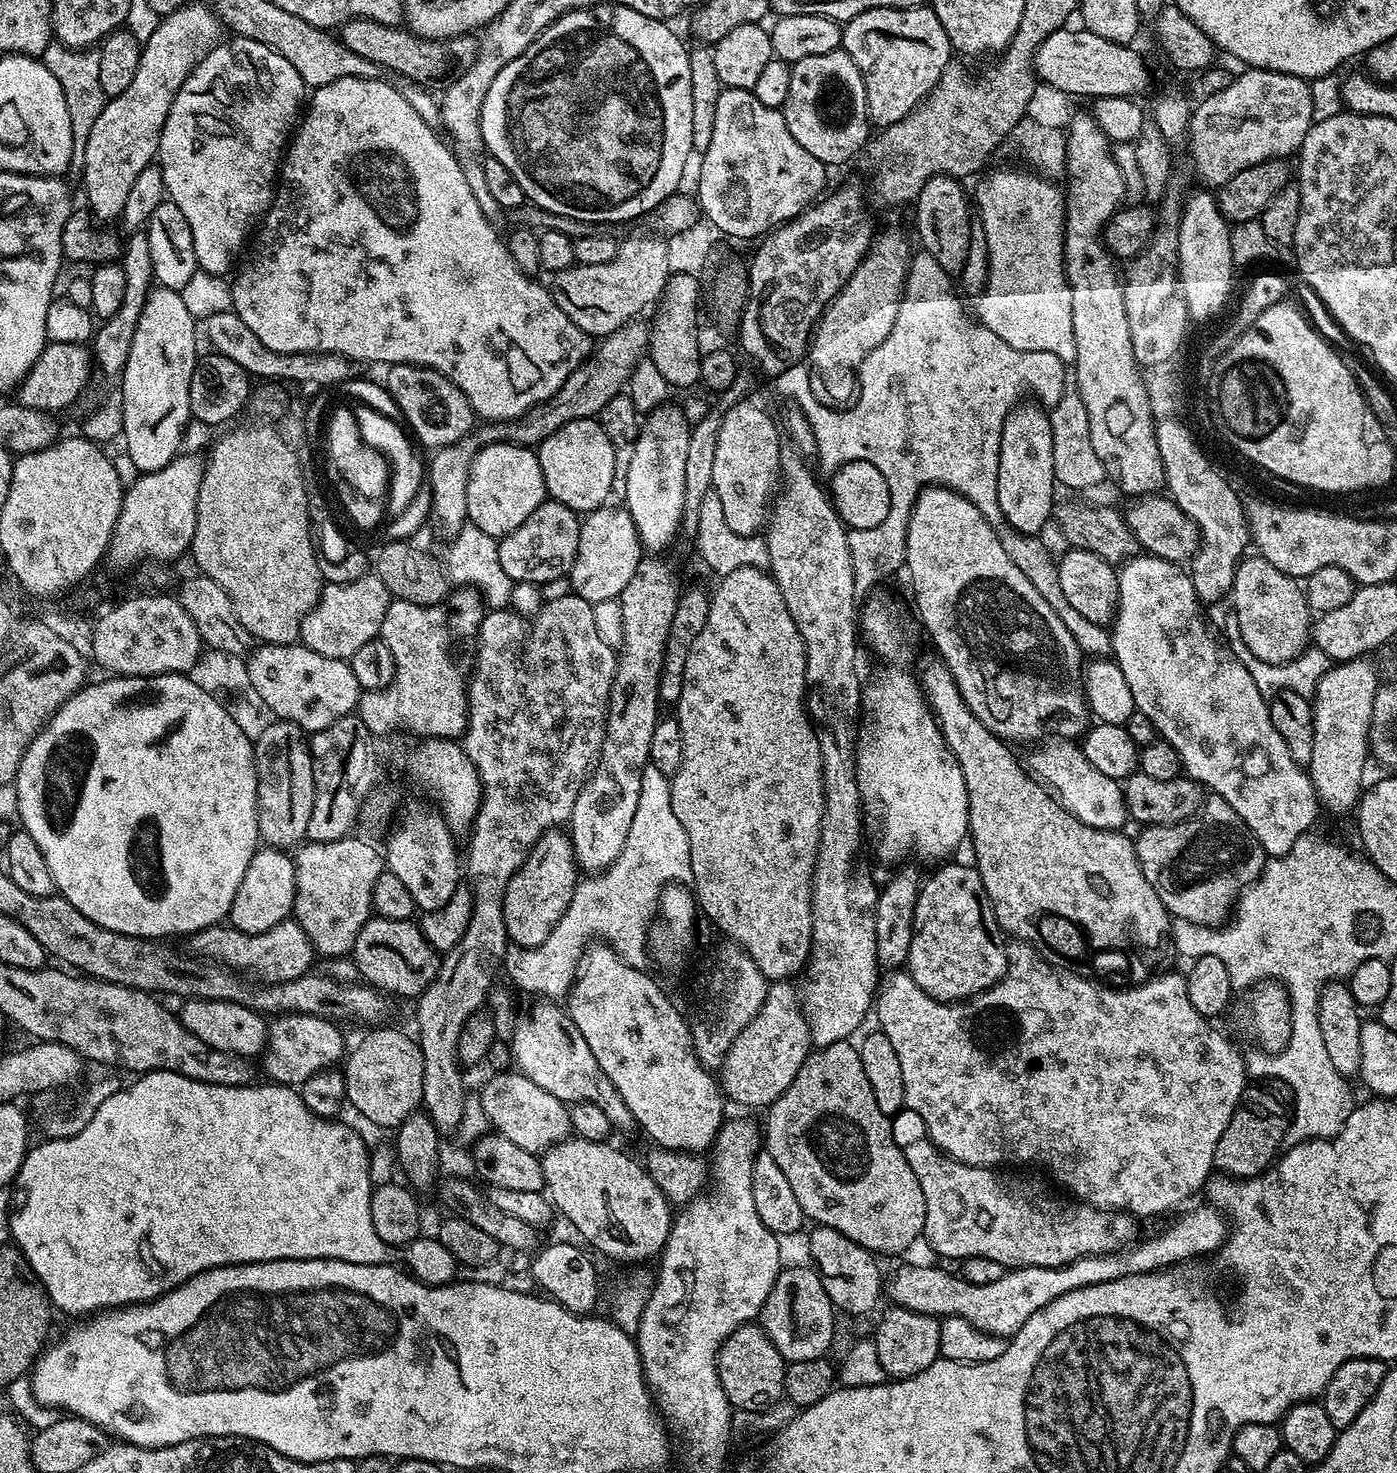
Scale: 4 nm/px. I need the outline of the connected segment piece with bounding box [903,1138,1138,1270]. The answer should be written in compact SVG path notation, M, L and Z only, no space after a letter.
M927 1138L912 1140L909 1144L905 1143L903 1145L903 1150L906 1162L910 1162L910 1170L914 1170L914 1174L920 1179L922 1194L926 1198L926 1222L924 1223L922 1235L929 1240L930 1246L933 1247L938 1256L949 1256L950 1258L960 1259L962 1261L969 1260L971 1256L985 1256L986 1258L994 1258L994 1262L1001 1264L1005 1270L1014 1268L1061 1268L1083 1256L1101 1256L1107 1252L1116 1252L1137 1239L1137 1217L1130 1216L1127 1212L1097 1210L1093 1208L1091 1204L1073 1202L1071 1199L1068 1199L1069 1201L1059 1200L1058 1197L1051 1196L1046 1189L1039 1188L1038 1185L1031 1184L1028 1180L1019 1180L1016 1176L1003 1176L1003 1171L1000 1170L979 1168L978 1166L970 1166L969 1164L963 1164L962 1162L953 1160L952 1157L944 1155L944 1153Z

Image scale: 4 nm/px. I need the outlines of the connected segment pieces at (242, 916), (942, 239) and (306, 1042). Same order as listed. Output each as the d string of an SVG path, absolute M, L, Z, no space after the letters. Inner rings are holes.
M261 847L250 858L250 866L246 870L246 878L242 878L242 886L238 886L238 894L234 894L234 902L230 913L231 927L253 936L270 930L270 926L278 926L278 922L292 916L292 907L296 897L296 861L287 851L279 848Z
M935 176L926 182L926 186L922 186L914 201L916 232L924 243L921 244L923 251L934 254L938 266L953 274L963 270L967 250L970 248L970 224L974 219L969 193L967 196L960 184L963 183L955 176Z
M277 1015L268 1025L268 1045L262 1053L263 1075L265 1072L268 1075L265 1077L273 1084L299 1086L306 1082L306 1078L339 1065L346 1047L343 1034L336 1028L339 1027L333 1021L323 1020L321 1016Z

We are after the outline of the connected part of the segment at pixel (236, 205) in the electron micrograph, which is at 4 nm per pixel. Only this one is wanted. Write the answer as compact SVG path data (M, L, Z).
M236 36L229 44L217 44L190 73L182 90L178 90L166 126L162 126L158 165L165 180L167 199L175 202L186 222L190 222L199 271L223 278L233 271L236 255L245 251L254 226L261 223L272 204L278 169L305 100L306 85L298 70L270 46L245 36Z

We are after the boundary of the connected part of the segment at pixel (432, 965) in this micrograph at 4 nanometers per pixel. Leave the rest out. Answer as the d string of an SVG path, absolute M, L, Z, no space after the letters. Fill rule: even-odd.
M381 916L368 919L350 953L356 971L371 987L381 993L418 998L430 986L440 968L441 957L412 920L387 920Z

